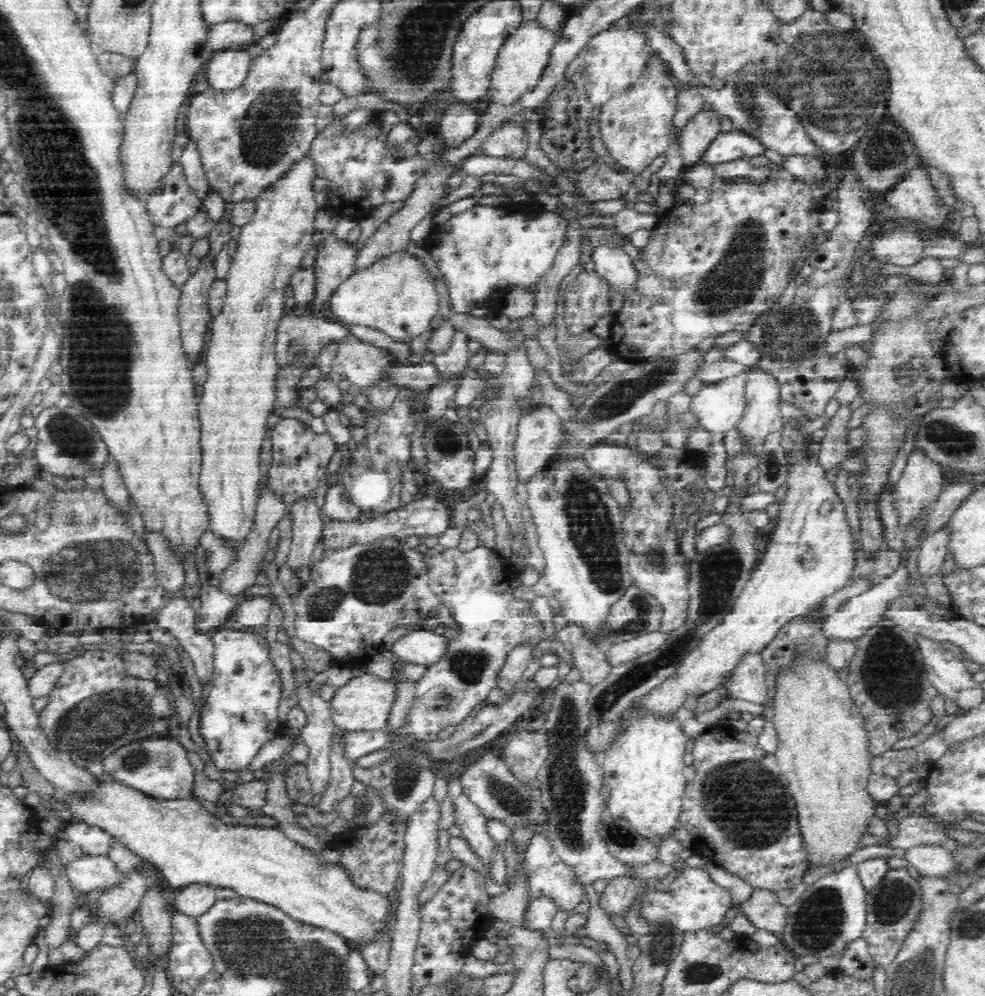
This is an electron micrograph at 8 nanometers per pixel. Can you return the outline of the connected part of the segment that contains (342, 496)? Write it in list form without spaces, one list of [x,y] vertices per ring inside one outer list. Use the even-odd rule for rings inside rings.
[[[339,482],[327,490],[323,506],[322,514],[334,522],[357,522],[364,512],[352,502]]]

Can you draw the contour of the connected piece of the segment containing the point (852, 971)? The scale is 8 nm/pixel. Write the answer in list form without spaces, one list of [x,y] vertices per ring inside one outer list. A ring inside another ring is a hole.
[[[861,937],[846,942],[840,954],[839,968],[843,973],[872,979],[876,961],[867,954],[866,942]]]

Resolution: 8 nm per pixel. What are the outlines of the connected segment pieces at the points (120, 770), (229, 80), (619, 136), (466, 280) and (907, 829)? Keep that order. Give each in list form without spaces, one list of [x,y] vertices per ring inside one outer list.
[[[145,737],[115,750],[103,760],[102,774],[132,791],[140,791],[146,798],[171,801],[186,799],[193,787],[193,766],[186,748],[176,737]]]
[[[224,49],[216,51],[206,61],[204,76],[208,86],[216,91],[233,91],[244,84],[250,56],[244,50]]]
[[[654,59],[648,60],[641,72],[642,76],[633,91],[622,95],[616,104],[610,104],[602,119],[602,140],[606,148],[616,160],[627,170],[640,172],[654,158],[664,153],[674,136],[672,125],[674,115],[674,85],[670,77],[664,73],[664,67]]]
[[[502,202],[500,205],[474,205],[468,210],[450,216],[444,224],[436,227],[432,237],[432,257],[439,270],[445,275],[449,287],[451,309],[454,312],[468,313],[476,300],[500,298],[506,300],[512,290],[534,292],[550,268],[556,262],[558,252],[570,242],[570,222],[564,216],[554,213],[549,203],[542,204]]]
[[[910,815],[898,822],[898,835],[891,837],[890,847],[908,848],[914,844],[930,842],[948,846],[950,839],[944,837],[944,829],[930,817]]]

